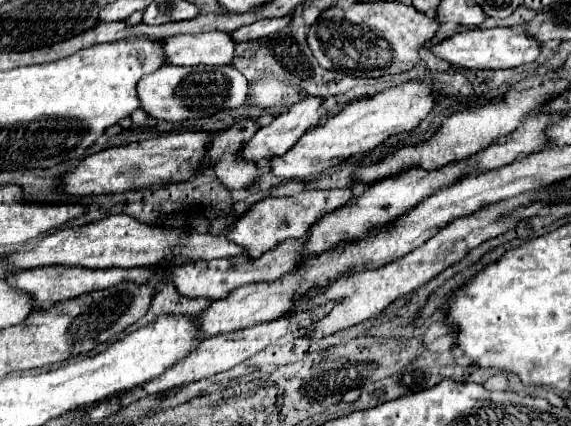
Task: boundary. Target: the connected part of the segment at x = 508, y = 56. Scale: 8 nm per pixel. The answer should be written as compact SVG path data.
M496 27L496 29L472 29L472 31L456 33L454 37L428 47L428 51L450 65L458 65L466 69L508 69L508 67L534 63L540 45L538 41L532 39L532 35L524 33L522 27Z

